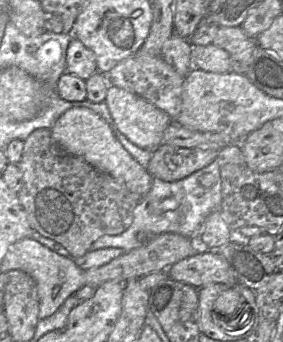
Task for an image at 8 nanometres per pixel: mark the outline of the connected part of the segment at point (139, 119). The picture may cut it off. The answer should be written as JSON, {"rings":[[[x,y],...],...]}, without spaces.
{"rings":[[[109,85],[105,103],[120,132],[135,145],[154,150],[162,144],[171,117],[146,99]]]}

